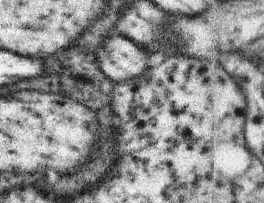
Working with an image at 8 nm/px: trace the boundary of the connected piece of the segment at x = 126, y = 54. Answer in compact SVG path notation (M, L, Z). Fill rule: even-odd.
M109 35L97 49L97 65L113 84L144 74L148 53L121 35Z

